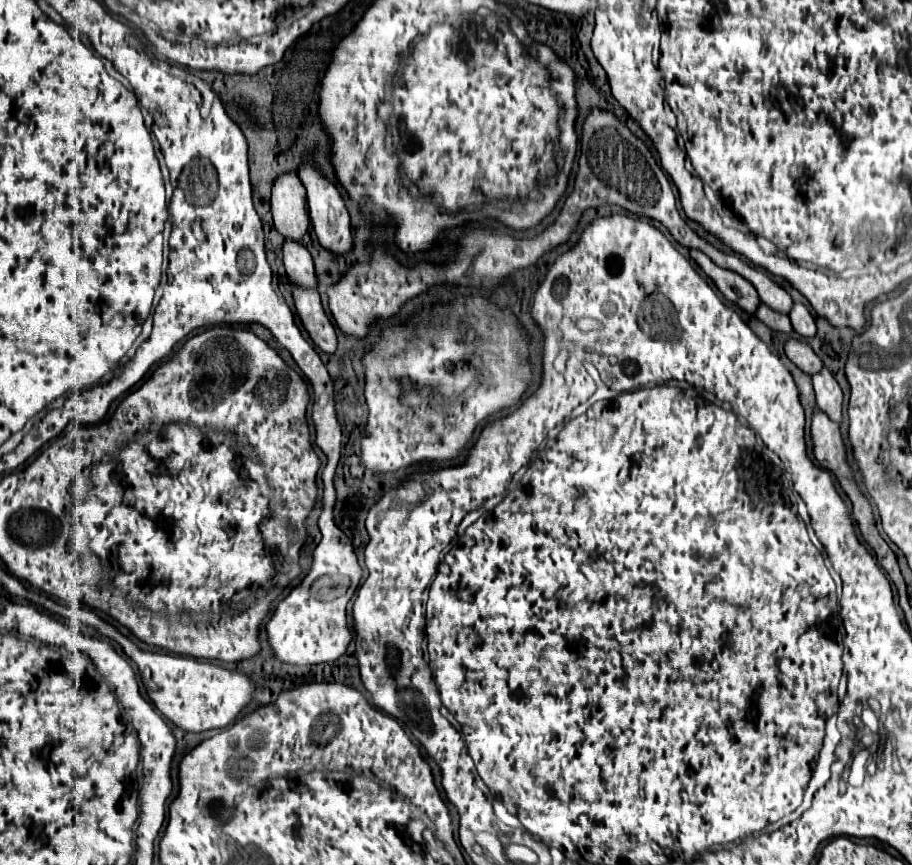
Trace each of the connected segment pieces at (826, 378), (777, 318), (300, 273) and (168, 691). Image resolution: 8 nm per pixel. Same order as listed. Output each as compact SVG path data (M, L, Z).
M823 368L819 374L813 376L813 386L815 386L815 394L817 394L817 406L821 412L825 412L829 416L829 420L835 420L837 424L841 424L843 414L843 392L837 384L837 380L831 376L831 372L827 368Z
M765 304L759 306L757 318L759 318L767 328L771 328L771 330L775 330L775 332L783 332L783 334L793 332L793 326L791 326L789 316L783 316L783 314L779 314L779 312L771 312L771 308L767 308Z
M285 242L283 262L291 284L299 288L317 288L317 276L315 276L311 254L301 244Z
M85 610L85 626L93 626L101 636L121 644L123 652L141 670L141 676L143 672L147 672L147 668L151 670L151 678L143 680L147 696L165 718L169 718L177 728L185 732L205 732L213 728L227 728L229 724L235 722L243 706L251 700L253 682L245 674L227 672L225 668L219 668L217 664L211 664L205 660L195 660L195 658L185 658L175 654L161 656L157 652L139 650L129 638L119 634L111 624L103 622L91 610Z

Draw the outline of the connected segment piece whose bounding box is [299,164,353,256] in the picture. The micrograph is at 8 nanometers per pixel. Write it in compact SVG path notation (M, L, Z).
M305 164L299 170L299 178L303 182L303 186L307 188L307 200L309 200L309 214L311 214L311 222L313 222L313 230L317 234L319 244L333 252L335 256L343 256L349 250L353 250L353 236L351 236L351 226L349 226L349 214L347 208L343 204L343 198L339 196L337 188L333 184L329 184L311 164Z

